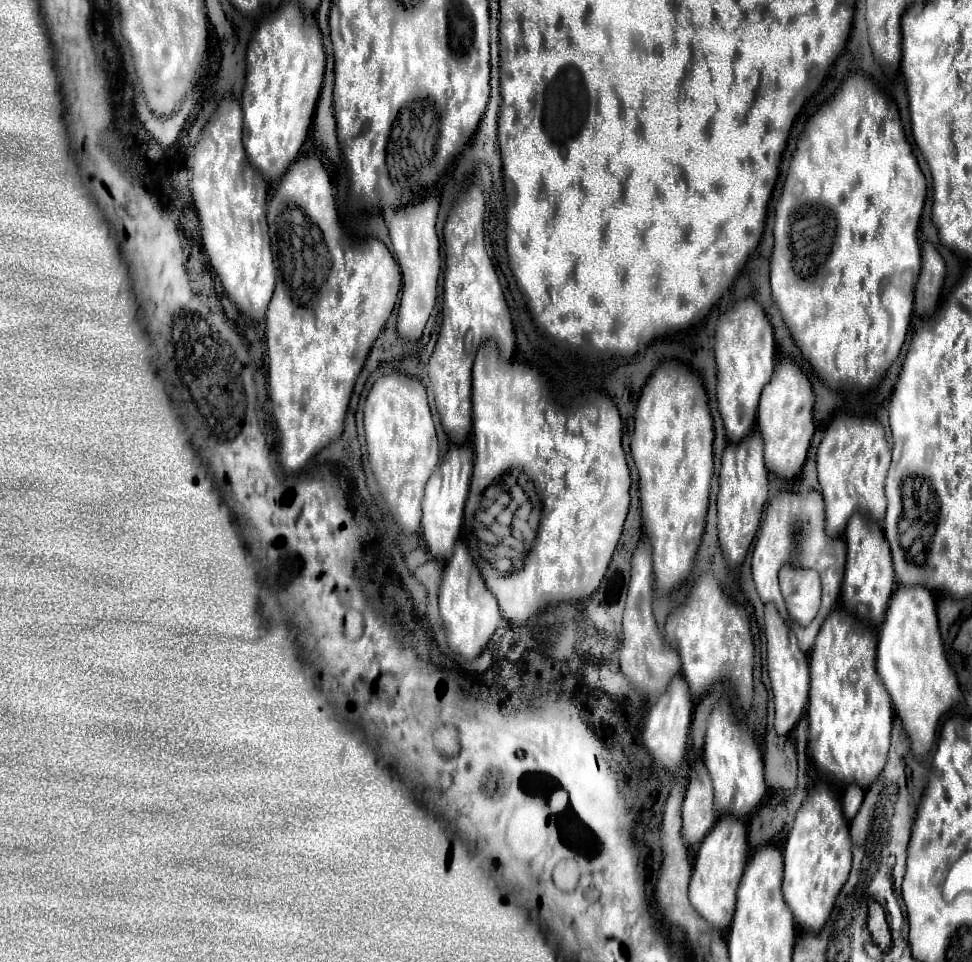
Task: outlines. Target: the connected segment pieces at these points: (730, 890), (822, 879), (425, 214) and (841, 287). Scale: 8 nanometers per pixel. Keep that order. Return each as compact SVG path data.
M718 819L714 829L706 835L694 861L692 881L690 881L690 901L694 909L718 931L726 933L734 909L736 909L736 889L748 861L748 839L746 825L736 823L736 819Z
M820 785L802 803L802 807L796 815L796 823L794 823L794 827L786 839L786 847L784 847L782 893L784 893L784 899L794 915L794 923L796 923L798 931L802 931L802 933L820 933L822 931L824 923L828 921L828 917L834 909L834 901L836 901L840 889L844 887L844 883L850 875L850 865L852 865L852 851L850 851L848 821L844 819L842 805L840 805L838 797L832 793L832 789L826 785Z
M438 197L424 199L416 207L404 207L404 211L392 213L388 221L388 231L392 239L392 249L402 271L402 299L396 311L396 335L404 341L418 341L422 337L424 325L434 309L438 277L440 277L440 243L436 235L436 215L438 215Z
M862 73L850 75L840 91L820 107L820 111L806 123L804 135L798 139L796 153L790 159L788 177L776 205L776 225L774 225L774 251L770 263L770 285L772 299L778 305L784 323L800 349L802 357L808 361L812 371L830 389L876 389L892 361L898 357L902 343L906 341L906 331L910 327L910 317L914 309L914 287L920 273L920 243L918 243L918 223L926 199L926 179L918 167L912 147L904 137L904 129L898 117L898 107L886 99L886 95Z

